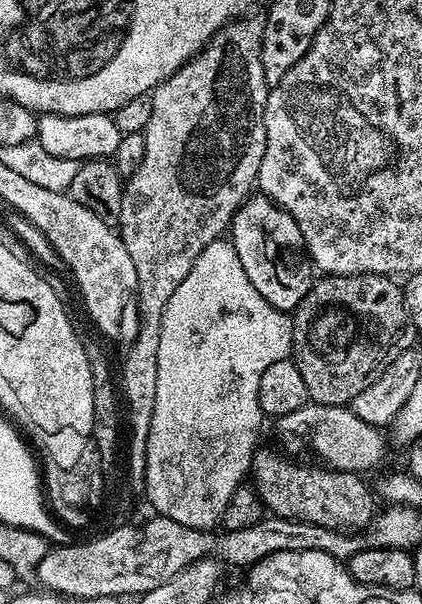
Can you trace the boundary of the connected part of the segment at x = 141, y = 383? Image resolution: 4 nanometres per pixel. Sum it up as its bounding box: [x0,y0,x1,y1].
[118,16,270,454]

